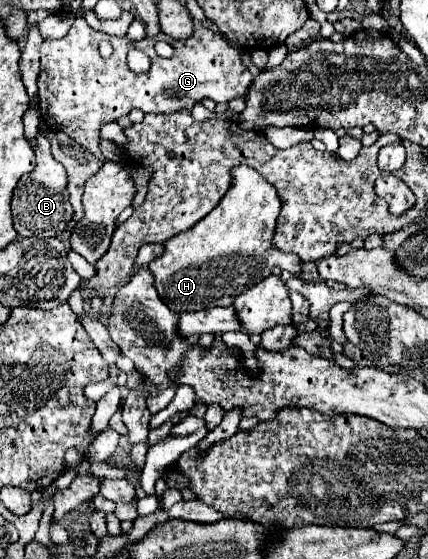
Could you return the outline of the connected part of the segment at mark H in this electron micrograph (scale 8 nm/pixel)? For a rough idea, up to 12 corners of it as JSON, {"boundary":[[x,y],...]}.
{"boundary":[[247,165],[149,263],[175,313],[233,305],[275,265],[281,201]]}

